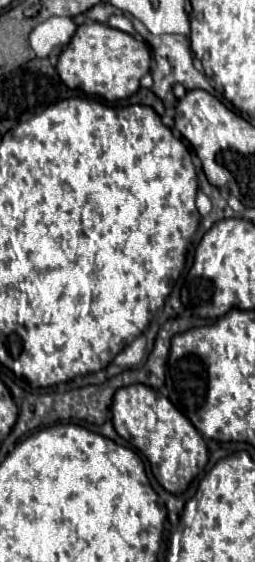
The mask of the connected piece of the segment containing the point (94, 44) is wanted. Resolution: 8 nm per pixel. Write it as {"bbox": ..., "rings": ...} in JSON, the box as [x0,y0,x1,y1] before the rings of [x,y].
{"bbox":[56,21,150,101],"rings":[[[86,21],[62,49],[56,71],[68,89],[84,95],[98,95],[106,101],[118,101],[138,91],[140,79],[150,71],[150,49],[144,41],[124,31],[96,21]]]}

